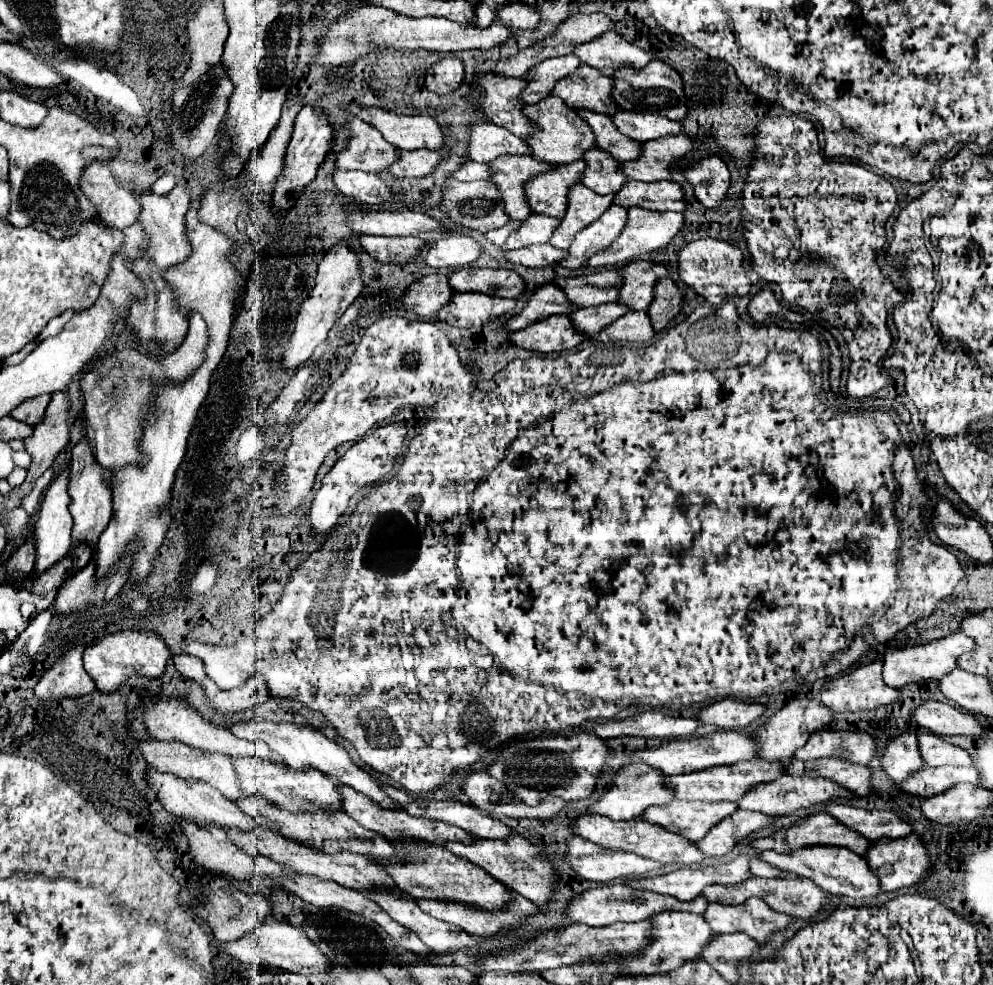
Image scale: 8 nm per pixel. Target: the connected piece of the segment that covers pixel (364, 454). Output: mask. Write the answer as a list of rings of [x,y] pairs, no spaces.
[[[395,422],[395,424],[375,428],[369,436],[365,436],[361,442],[353,444],[335,462],[335,466],[327,472],[327,476],[323,478],[321,488],[317,490],[317,494],[313,498],[311,512],[309,512],[311,534],[321,536],[321,534],[329,532],[337,524],[337,520],[343,516],[343,512],[347,510],[349,500],[353,498],[353,494],[357,494],[357,490],[379,482],[381,478],[385,478],[393,470],[395,458],[403,452],[403,442],[405,442],[407,434],[409,434],[409,424],[407,422]]]

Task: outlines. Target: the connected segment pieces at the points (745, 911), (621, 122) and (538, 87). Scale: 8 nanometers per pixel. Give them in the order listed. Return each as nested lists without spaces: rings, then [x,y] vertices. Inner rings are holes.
[[[749,898],[747,902],[737,906],[711,902],[707,906],[705,920],[719,934],[745,932],[747,936],[755,938],[759,944],[767,944],[771,934],[791,926],[795,918],[775,912],[761,898]]]
[[[619,110],[617,116],[611,116],[611,118],[625,136],[639,140],[639,142],[647,142],[647,140],[655,140],[661,136],[683,132],[681,122],[669,120],[659,114],[649,114],[649,112],[623,112],[623,110]]]
[[[561,56],[561,58],[553,58],[553,60],[545,60],[545,62],[537,64],[535,68],[531,68],[527,72],[529,84],[521,98],[527,100],[525,104],[541,102],[545,96],[553,94],[553,88],[559,80],[563,80],[565,76],[575,72],[579,66],[581,66],[581,62],[577,60],[577,56]]]

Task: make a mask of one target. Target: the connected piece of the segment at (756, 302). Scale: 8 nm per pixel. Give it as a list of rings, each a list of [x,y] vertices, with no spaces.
[[[771,290],[757,292],[757,294],[751,298],[749,314],[751,314],[753,320],[763,322],[763,320],[769,320],[769,318],[777,316],[779,312],[781,312],[781,304],[775,300],[775,294],[773,294]]]

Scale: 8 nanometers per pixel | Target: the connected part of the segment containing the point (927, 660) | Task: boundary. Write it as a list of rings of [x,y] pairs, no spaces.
[[[963,632],[949,634],[941,640],[929,642],[925,646],[913,646],[913,648],[887,648],[883,658],[883,680],[893,688],[903,688],[905,684],[923,680],[941,680],[943,676],[951,674],[953,668],[957,668],[957,658],[965,652],[975,650],[975,640],[965,636]]]

